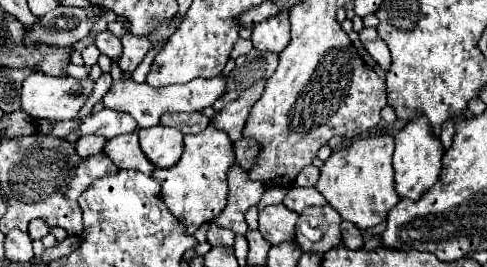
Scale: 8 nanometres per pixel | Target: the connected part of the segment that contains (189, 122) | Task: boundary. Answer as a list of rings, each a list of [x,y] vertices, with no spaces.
[[[201,112],[195,114],[167,114],[161,122],[163,126],[173,126],[181,130],[183,134],[199,134],[205,126],[209,126],[209,118],[203,116]]]

